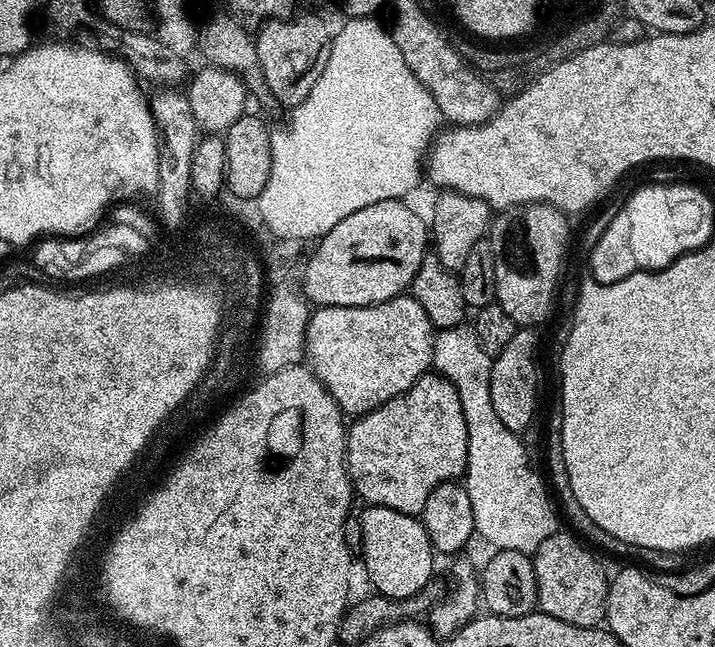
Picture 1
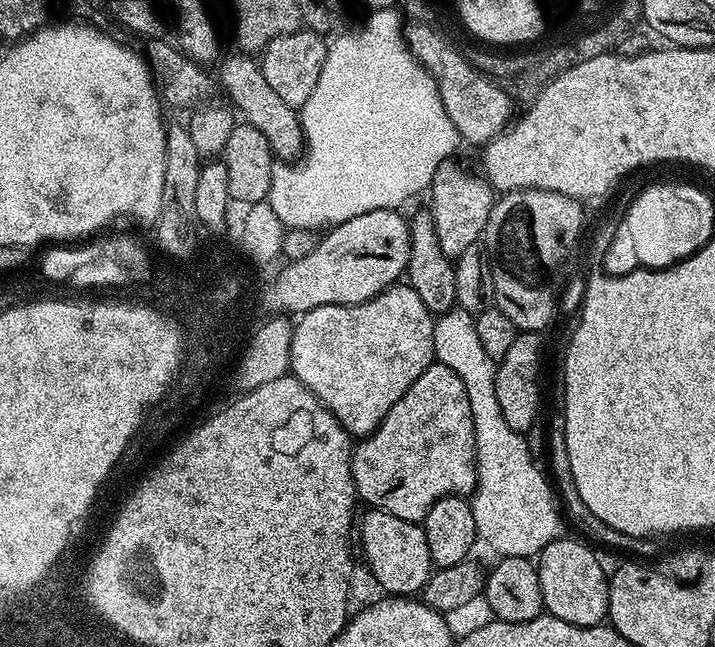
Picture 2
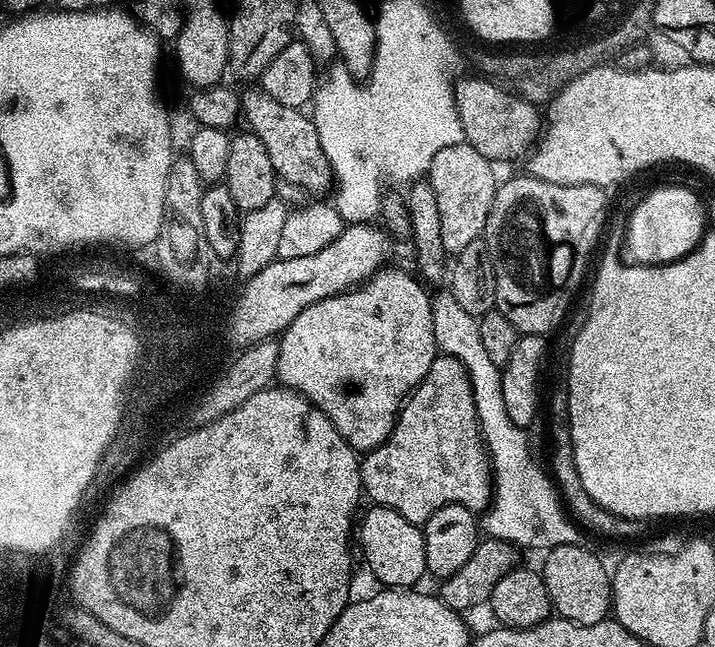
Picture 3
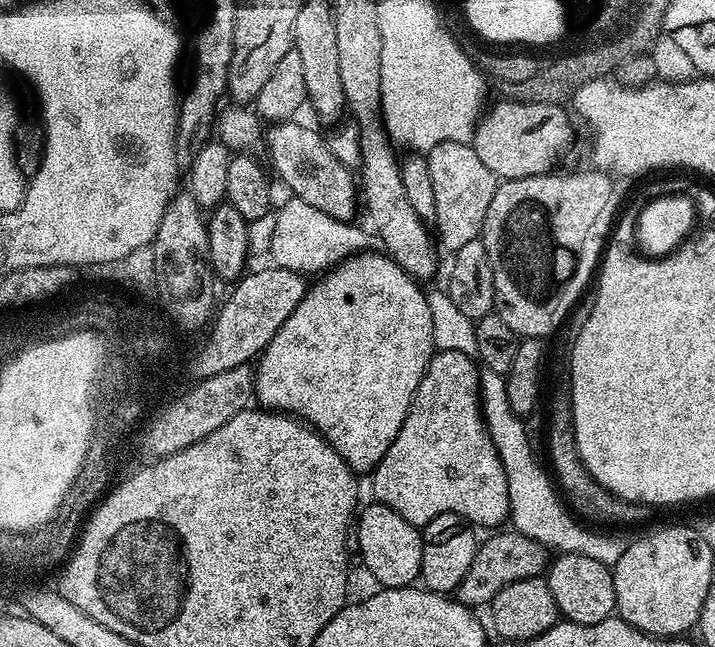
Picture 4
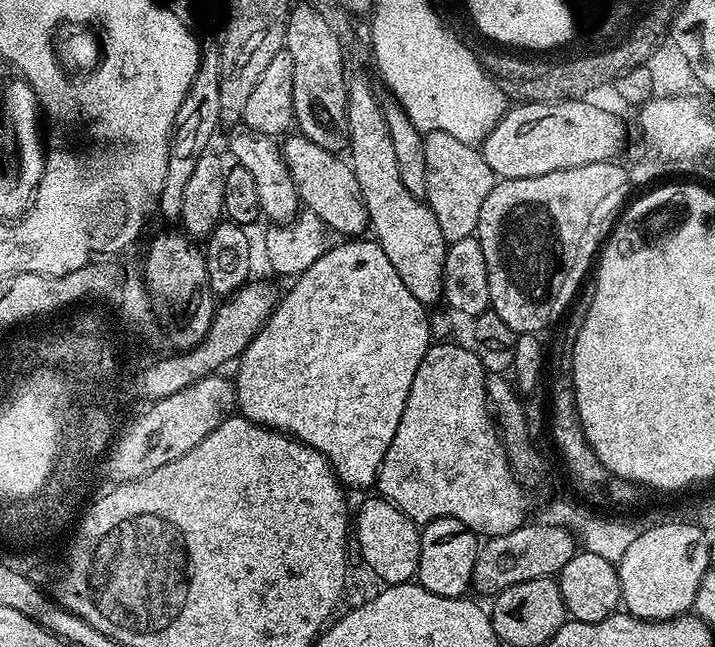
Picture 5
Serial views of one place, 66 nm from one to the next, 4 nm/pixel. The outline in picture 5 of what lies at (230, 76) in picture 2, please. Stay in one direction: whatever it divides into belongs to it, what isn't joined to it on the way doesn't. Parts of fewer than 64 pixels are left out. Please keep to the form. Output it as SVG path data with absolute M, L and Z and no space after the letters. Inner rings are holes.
M299 134L292 135L283 141L282 151L286 166L290 170L290 178L294 178L294 186L300 195L301 205L307 211L313 212L327 229L333 233L341 232L344 235L341 237L356 238L367 233L370 225L366 202L362 198L358 178L354 178L351 163L343 155L310 142L310 138Z

